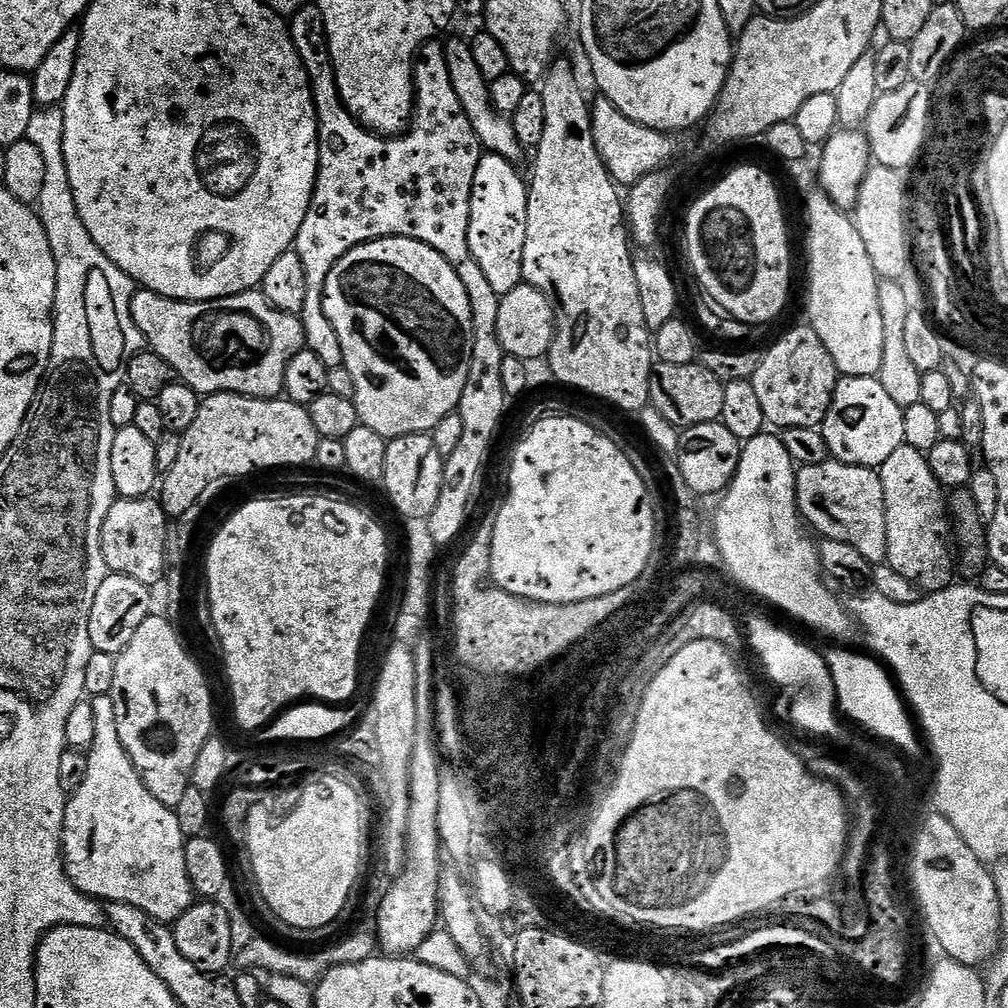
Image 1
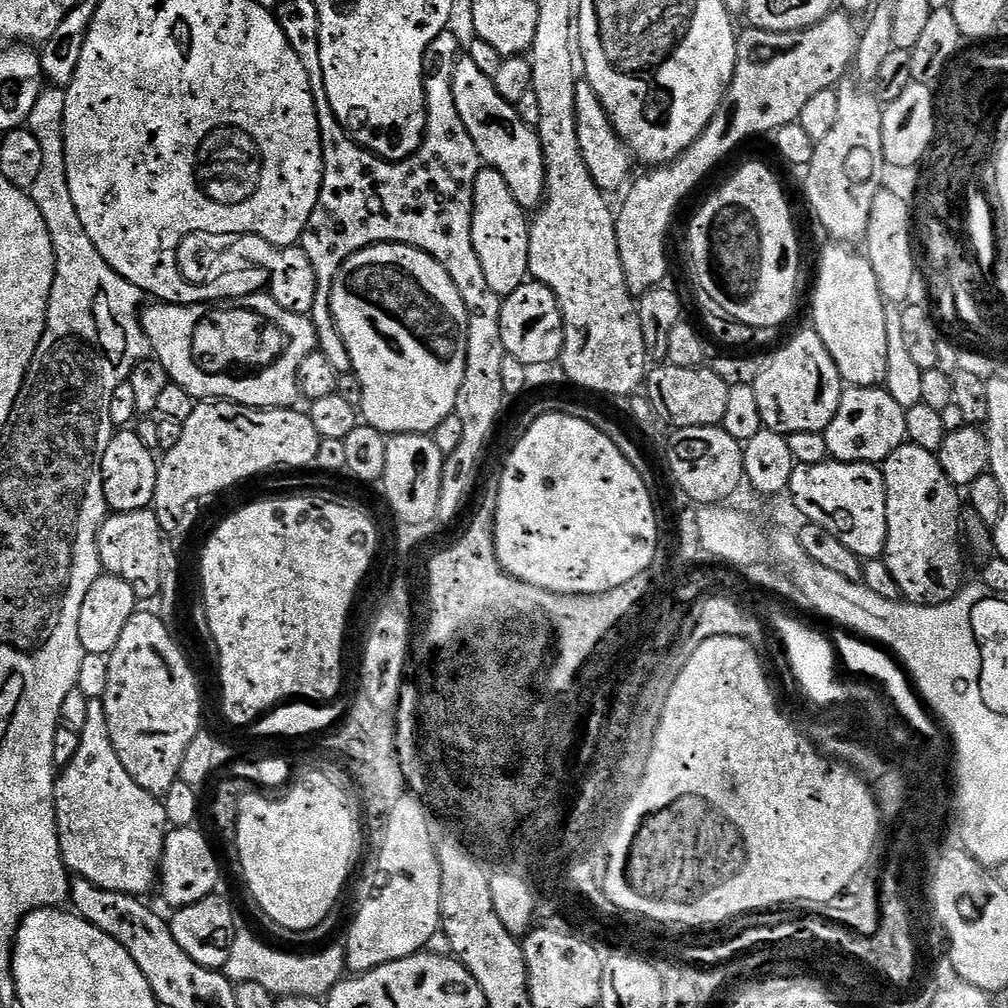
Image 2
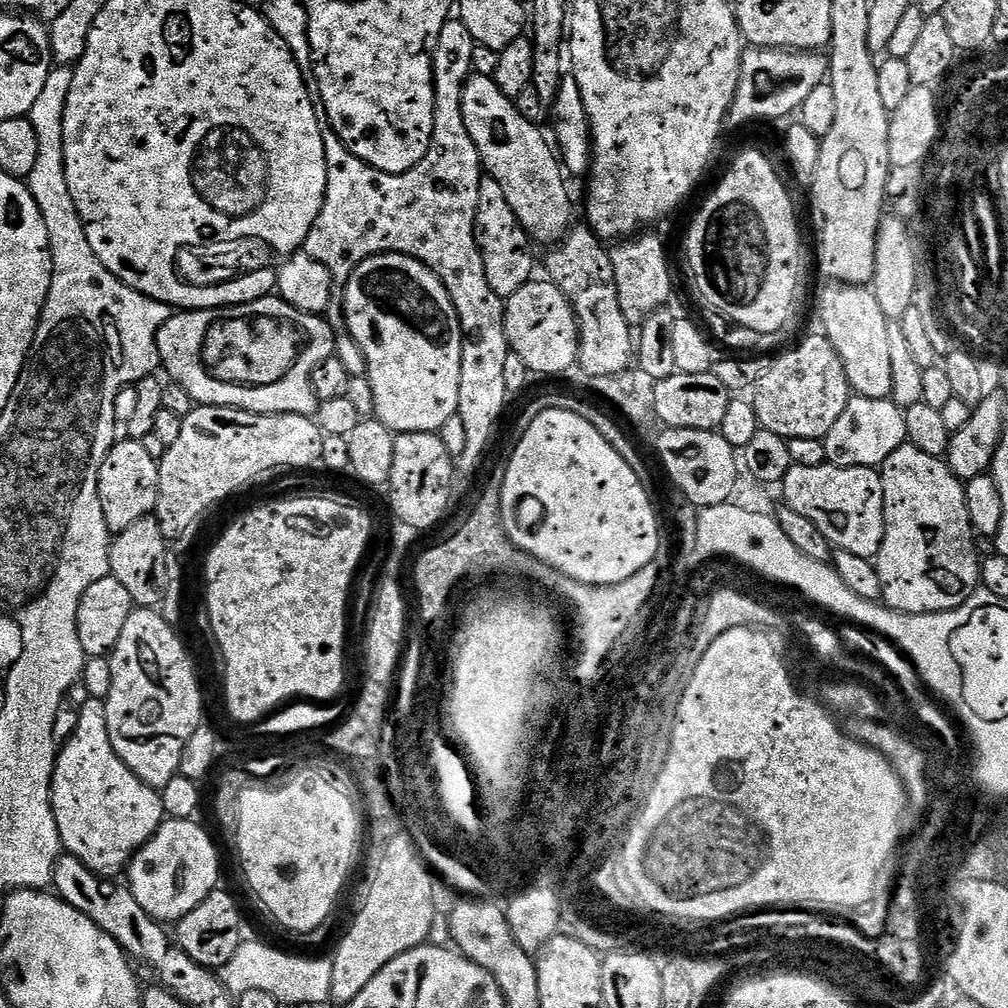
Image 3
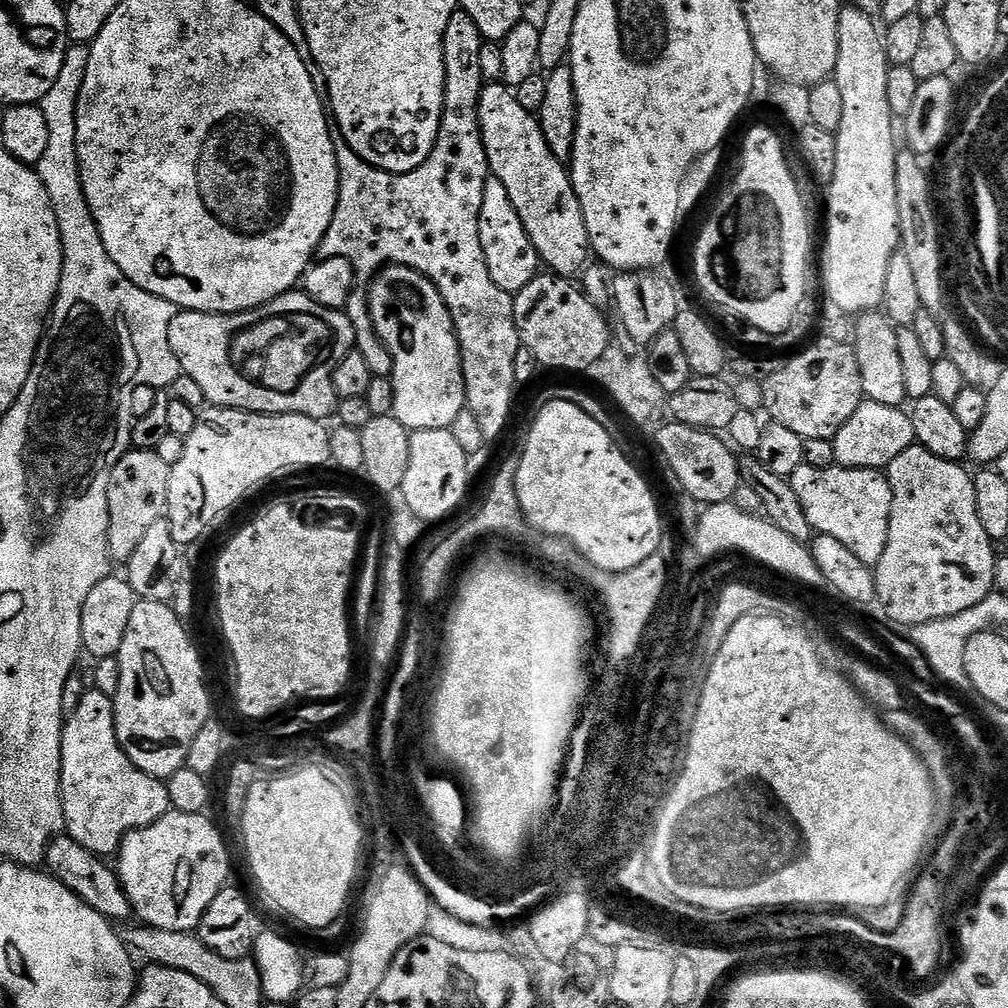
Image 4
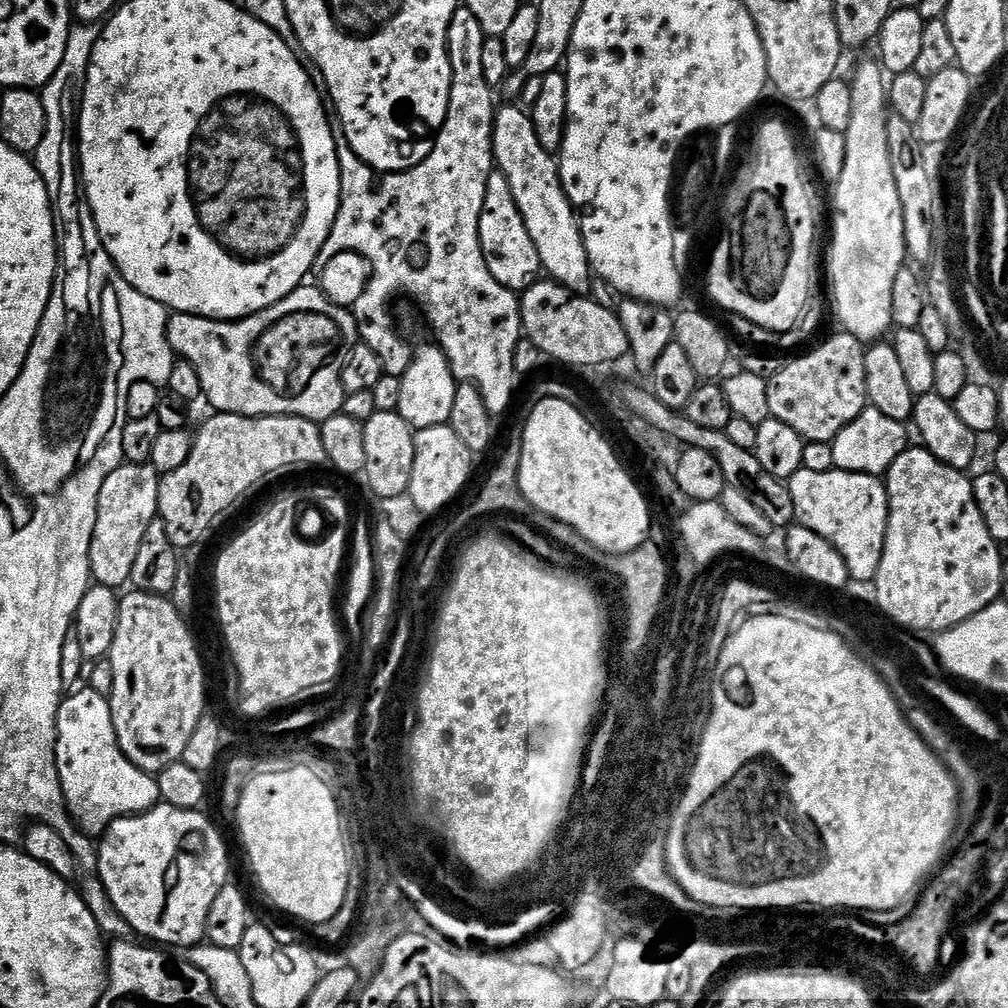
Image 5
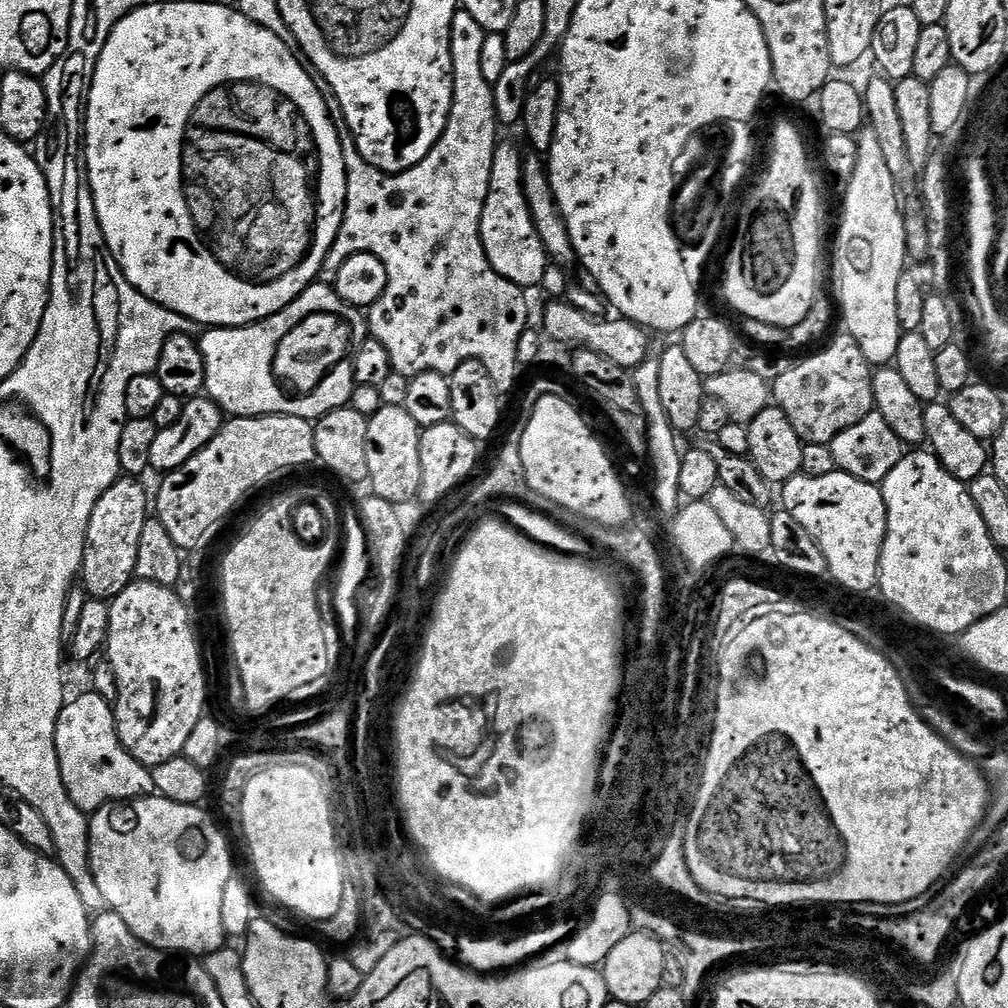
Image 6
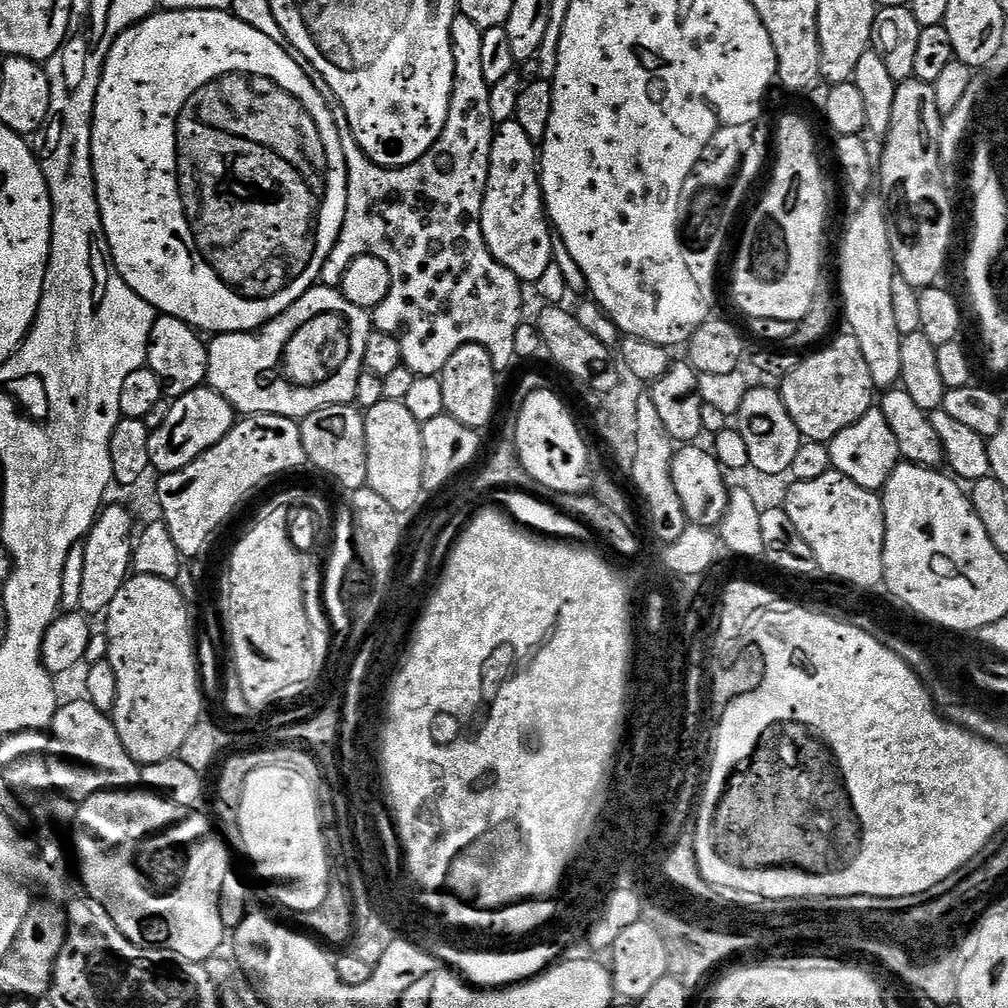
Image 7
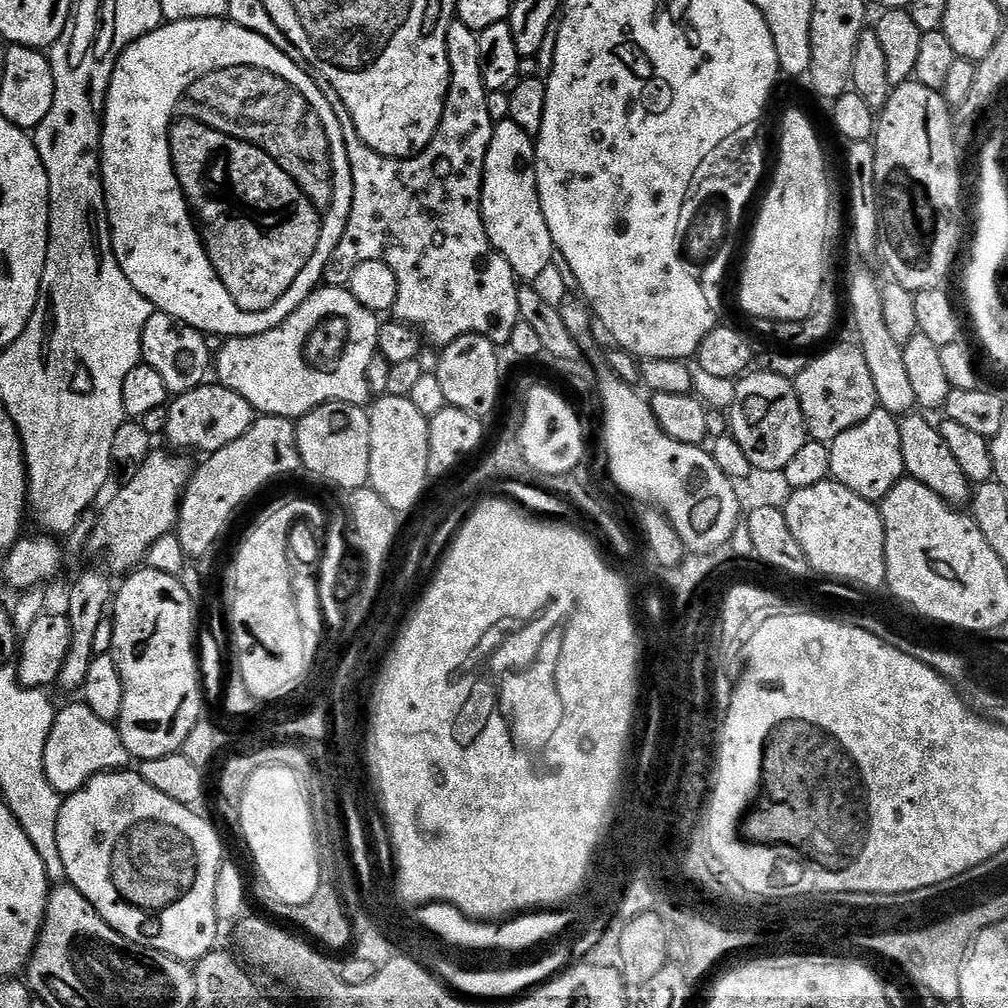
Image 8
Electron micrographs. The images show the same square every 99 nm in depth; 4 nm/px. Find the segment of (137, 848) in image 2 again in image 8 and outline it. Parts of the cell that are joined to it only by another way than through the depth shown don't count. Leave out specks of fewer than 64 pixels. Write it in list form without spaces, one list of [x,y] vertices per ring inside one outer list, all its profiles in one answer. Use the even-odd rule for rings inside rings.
[[[83,702],[68,704],[57,711],[44,751],[44,769],[50,786],[61,794],[79,790],[103,772],[118,772],[129,767],[130,757],[116,724],[106,722],[94,714]]]

